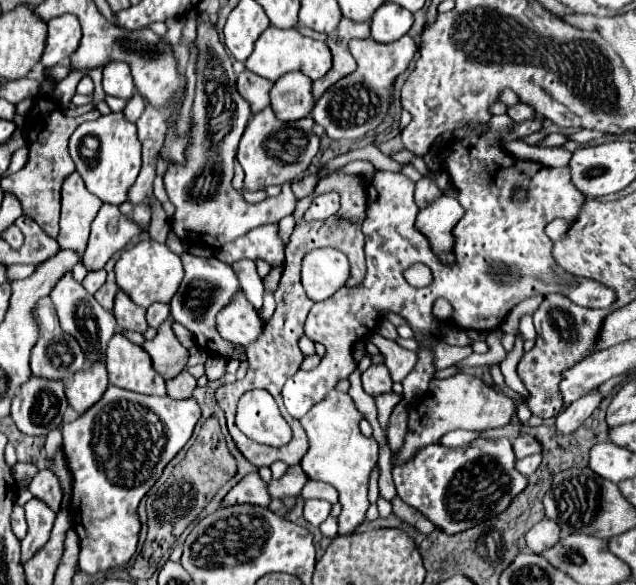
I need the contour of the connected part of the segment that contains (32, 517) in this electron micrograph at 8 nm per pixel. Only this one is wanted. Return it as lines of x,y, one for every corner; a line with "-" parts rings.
33,497
31,501
25,503
25,517
27,517
29,533
21,541
21,563
27,561
41,545
47,543
55,521
55,513
43,501

